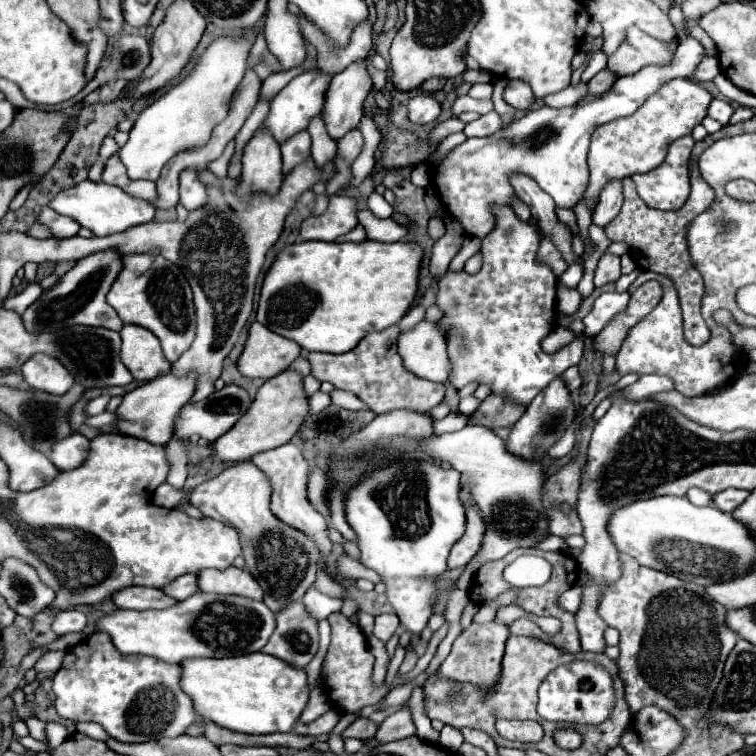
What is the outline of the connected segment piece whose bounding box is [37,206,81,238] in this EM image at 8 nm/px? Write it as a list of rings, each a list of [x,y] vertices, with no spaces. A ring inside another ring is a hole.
[[[45,206],[45,208],[39,212],[37,222],[39,222],[39,224],[45,224],[45,226],[51,230],[53,238],[71,238],[71,236],[75,236],[75,234],[79,232],[79,228],[81,228],[75,220],[65,218],[65,216],[53,212],[49,206]]]

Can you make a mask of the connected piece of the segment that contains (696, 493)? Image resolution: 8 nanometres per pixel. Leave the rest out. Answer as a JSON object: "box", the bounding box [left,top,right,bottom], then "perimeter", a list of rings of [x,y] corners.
{"box":[687,488,713,506],"perimeter":[[[691,488],[691,490],[687,492],[687,496],[689,496],[689,500],[691,500],[693,504],[697,504],[697,506],[713,506],[713,494],[709,494],[709,492],[705,492],[705,490]]]}

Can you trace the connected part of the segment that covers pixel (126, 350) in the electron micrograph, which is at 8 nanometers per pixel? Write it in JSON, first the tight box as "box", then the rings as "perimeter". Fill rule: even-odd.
{"box":[121,324,171,382],"perimeter":[[[125,324],[121,328],[121,340],[121,360],[135,380],[147,382],[171,370],[171,362],[165,358],[161,342],[147,328]]]}

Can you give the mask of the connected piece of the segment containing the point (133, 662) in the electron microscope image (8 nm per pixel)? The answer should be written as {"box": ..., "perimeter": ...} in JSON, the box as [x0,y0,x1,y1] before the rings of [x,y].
{"box":[53,632,197,742],"perimeter":[[[95,632],[81,640],[77,646],[67,650],[65,660],[57,674],[53,676],[53,694],[55,694],[55,710],[61,718],[69,718],[73,722],[97,722],[105,728],[105,732],[119,742],[149,742],[157,738],[175,738],[185,734],[187,726],[197,720],[193,704],[189,696],[181,690],[181,666],[165,664],[161,660],[153,660],[149,656],[125,656],[113,648],[109,634]]]}

